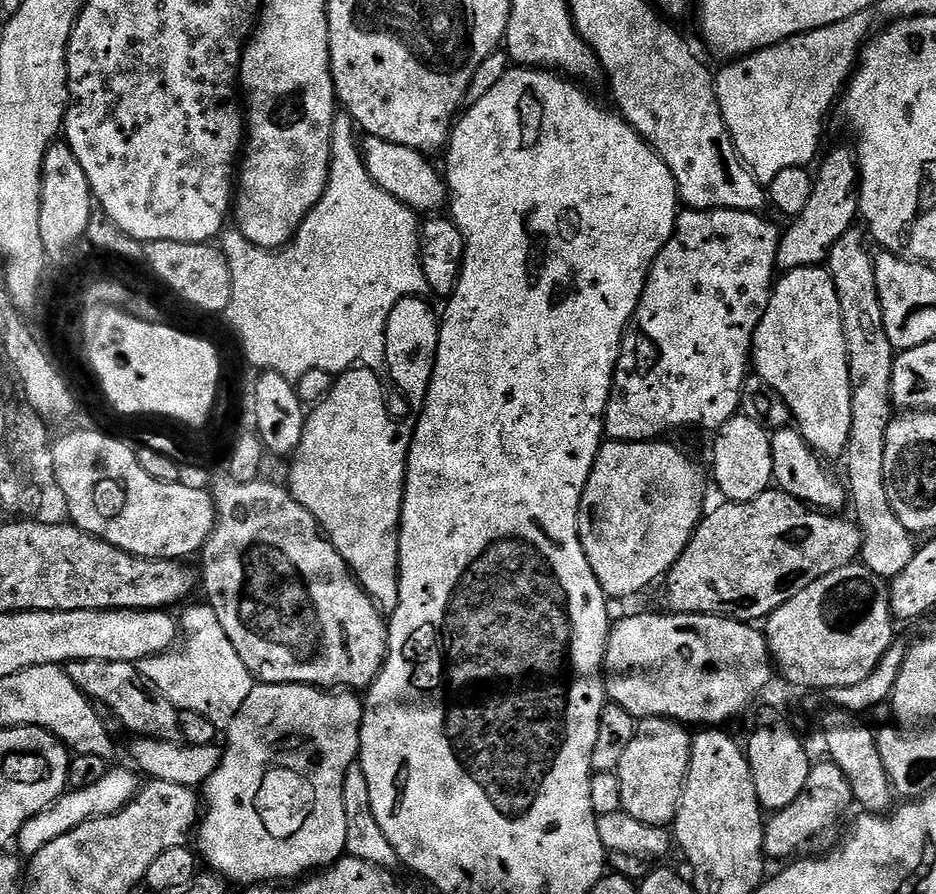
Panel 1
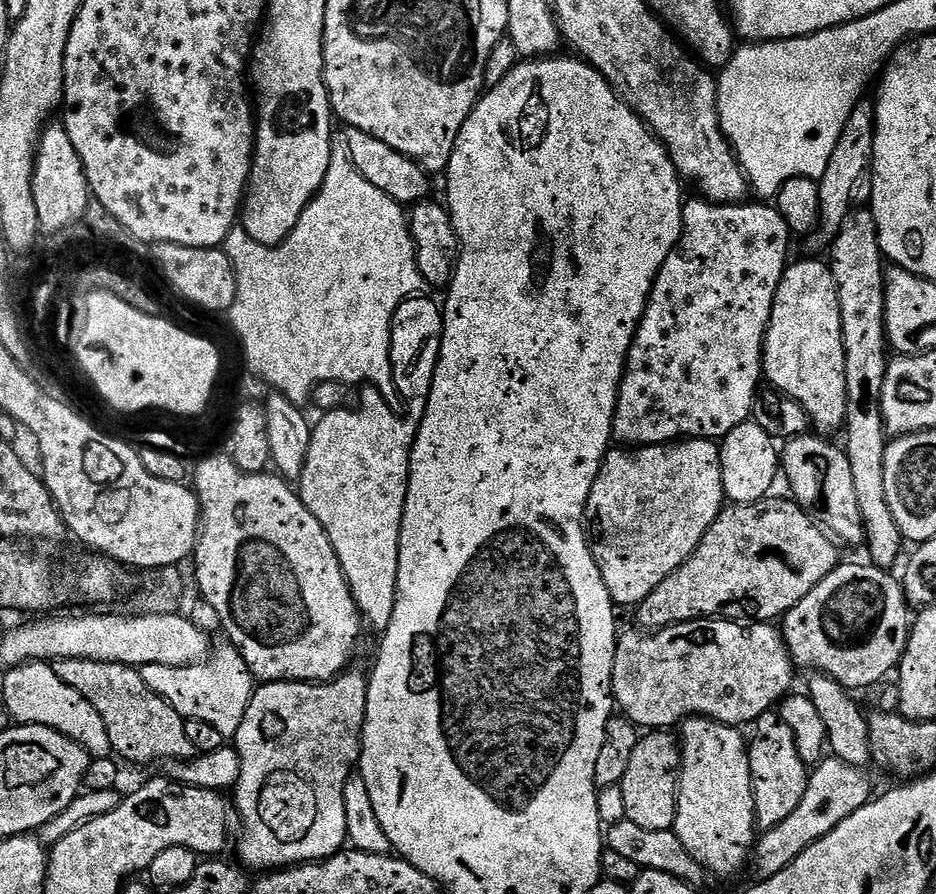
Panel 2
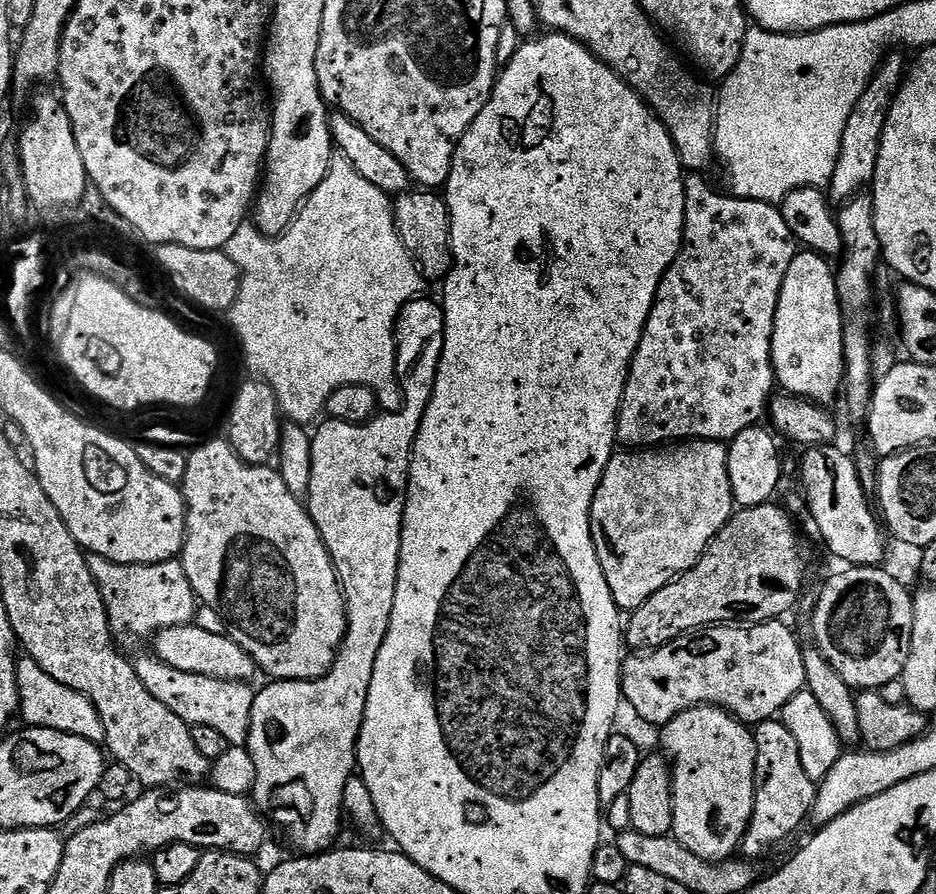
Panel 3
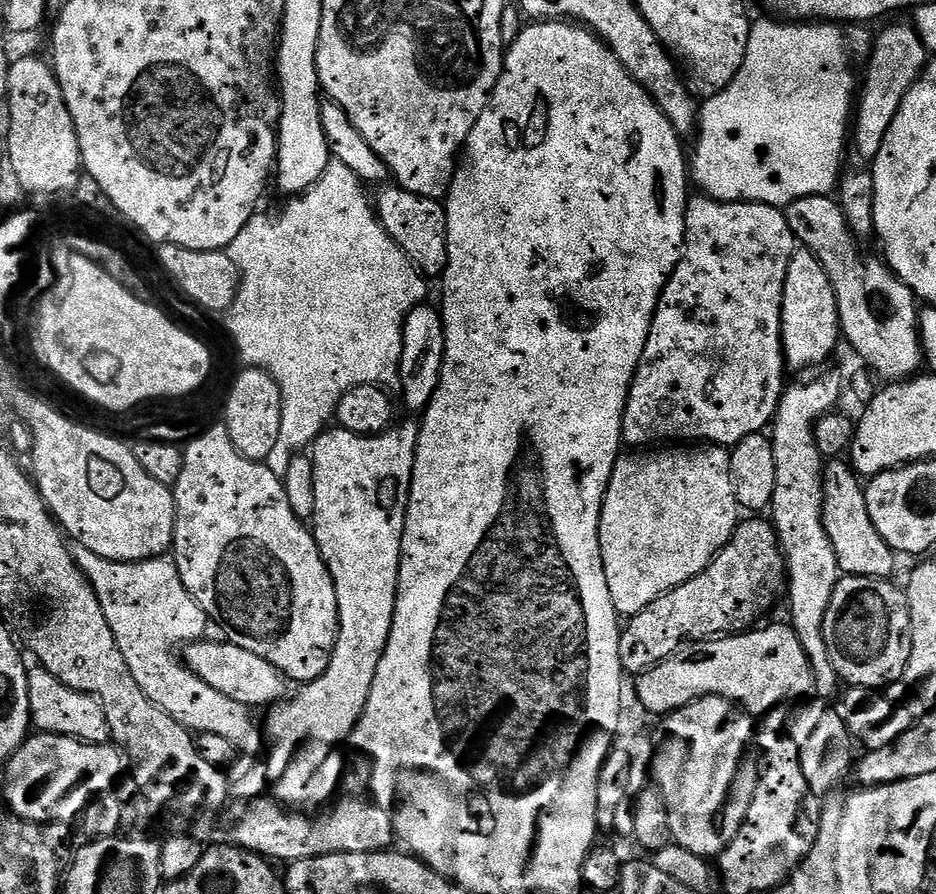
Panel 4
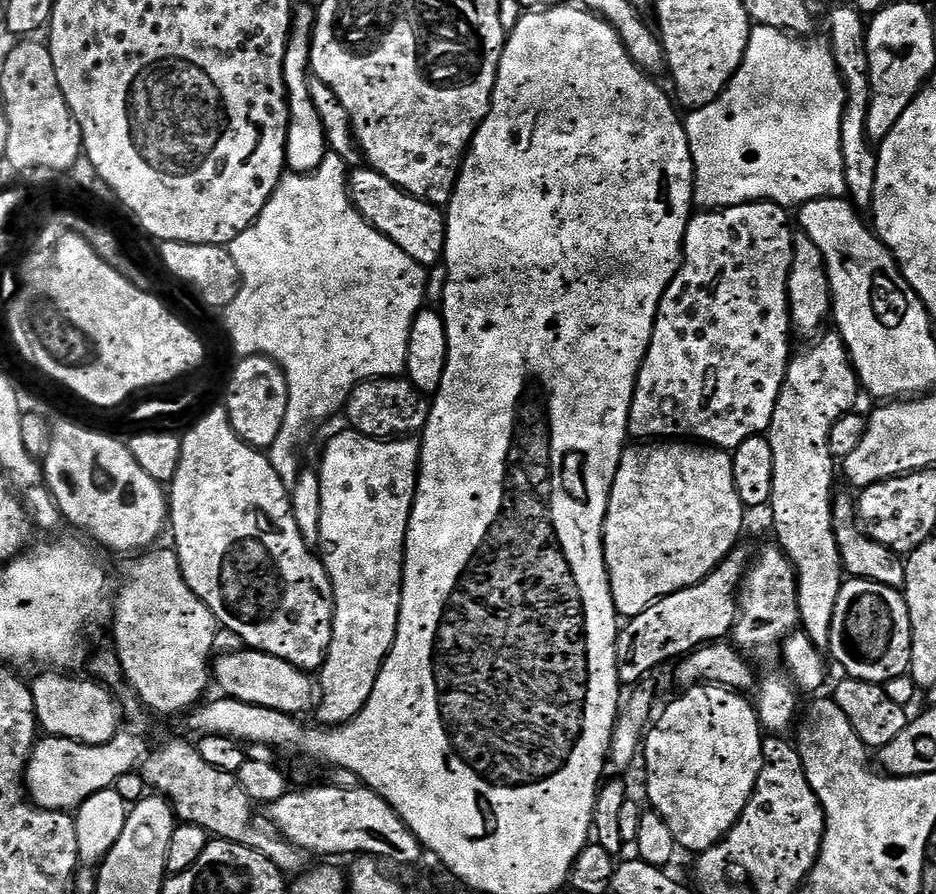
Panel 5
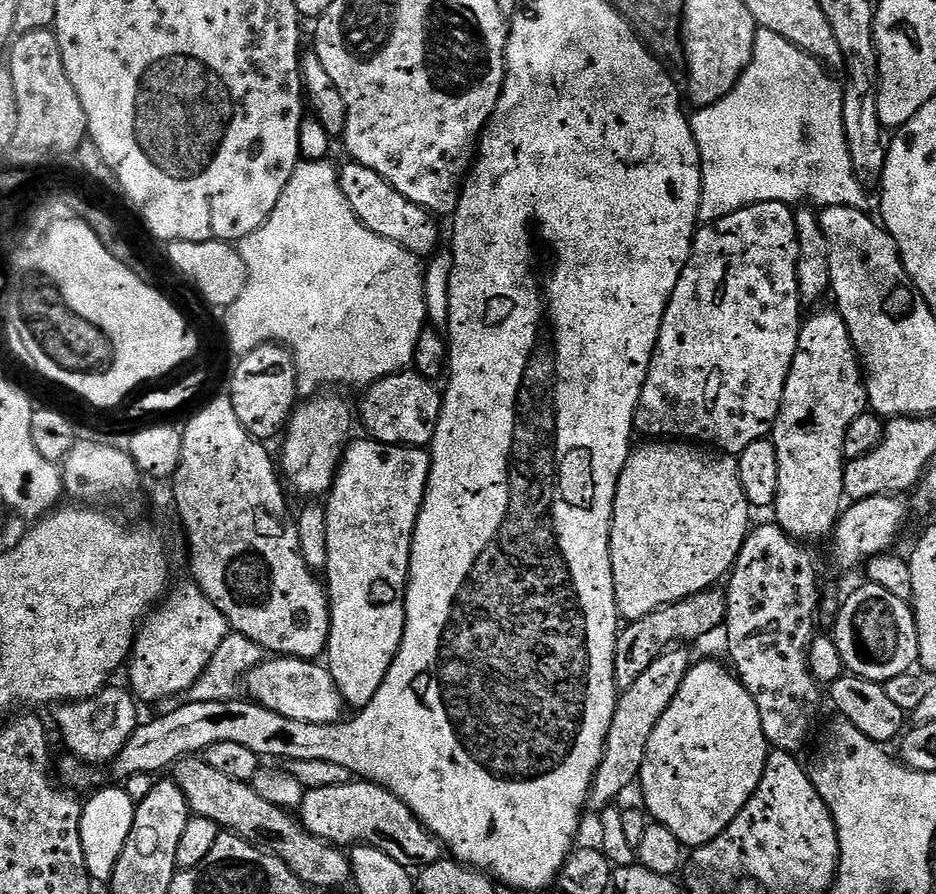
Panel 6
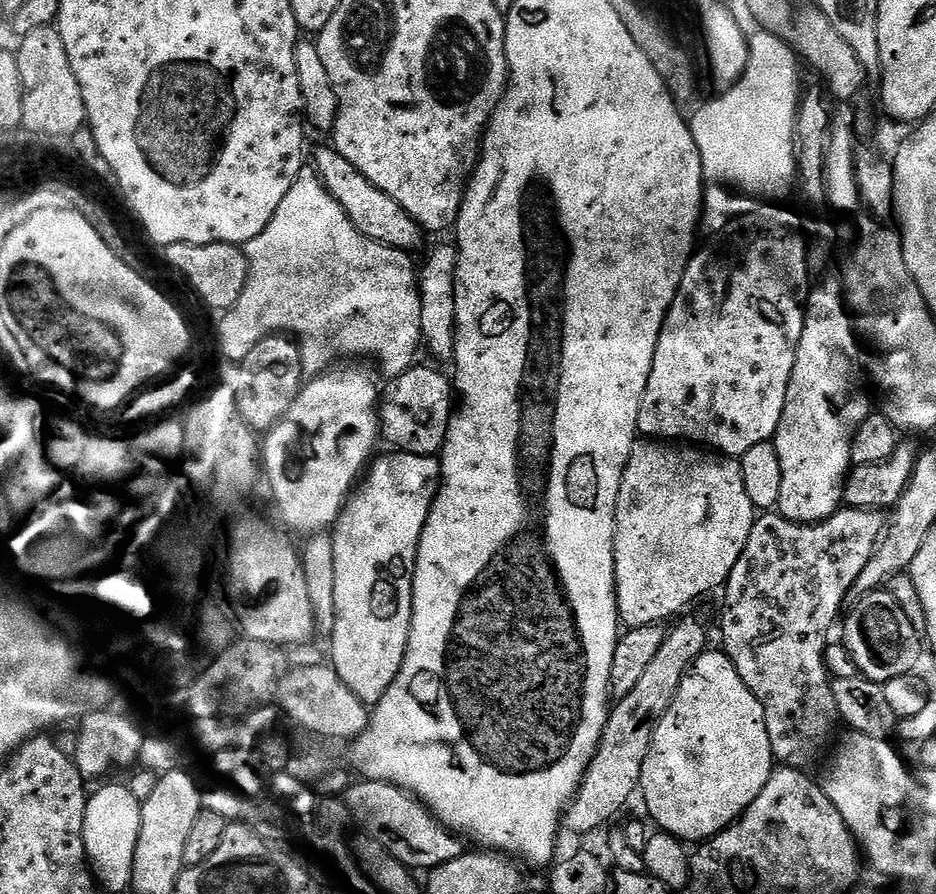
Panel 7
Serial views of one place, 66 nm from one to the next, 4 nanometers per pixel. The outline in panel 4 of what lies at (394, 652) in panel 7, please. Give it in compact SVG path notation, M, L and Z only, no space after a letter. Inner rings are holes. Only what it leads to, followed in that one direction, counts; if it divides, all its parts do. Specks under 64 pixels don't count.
M415 423L399 424L371 436L359 436L356 432L332 426L321 432L310 445L316 510L310 531L316 537L316 545L330 570L330 578L338 594L340 629L330 666L326 666L324 673L316 680L307 681L297 696L294 694L276 701L267 709L268 717L264 724L262 720L270 792L279 803L292 810L320 810L337 795L336 788L338 792L346 771L339 744L351 737L366 710L366 702L374 686L374 674L378 674L378 662L382 662L382 654L390 638L400 581L402 534L410 498L408 487L412 485L414 454L420 433Z

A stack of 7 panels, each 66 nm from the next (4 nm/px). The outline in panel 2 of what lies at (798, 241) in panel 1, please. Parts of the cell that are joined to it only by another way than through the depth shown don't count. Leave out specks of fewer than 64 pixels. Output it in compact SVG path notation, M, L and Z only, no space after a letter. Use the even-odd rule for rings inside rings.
M868 102L857 104L850 114L846 126L842 130L842 138L838 138L838 146L834 146L834 155L826 165L826 174L818 181L820 185L820 223L814 239L824 246L831 245L840 233L842 222L857 203L867 201L872 195L872 159L874 158L874 138L876 137L876 113Z

